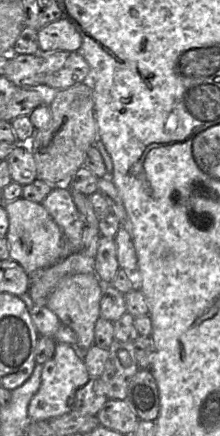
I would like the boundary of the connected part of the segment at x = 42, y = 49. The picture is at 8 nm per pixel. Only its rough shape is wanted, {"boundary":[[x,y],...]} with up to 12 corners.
{"boundary":[[66,18],[38,31],[39,53],[79,51],[82,37]]}

